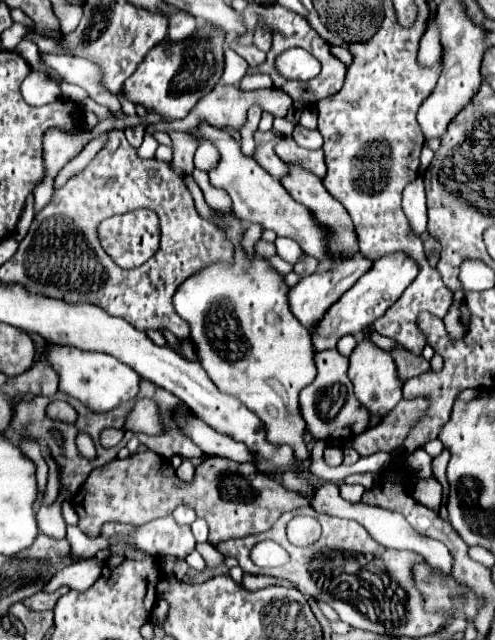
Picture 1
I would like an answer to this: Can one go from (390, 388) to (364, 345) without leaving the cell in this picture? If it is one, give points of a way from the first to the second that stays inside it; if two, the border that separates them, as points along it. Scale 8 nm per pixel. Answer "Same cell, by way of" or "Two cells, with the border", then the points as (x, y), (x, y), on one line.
Same cell, by way of (375, 370)

